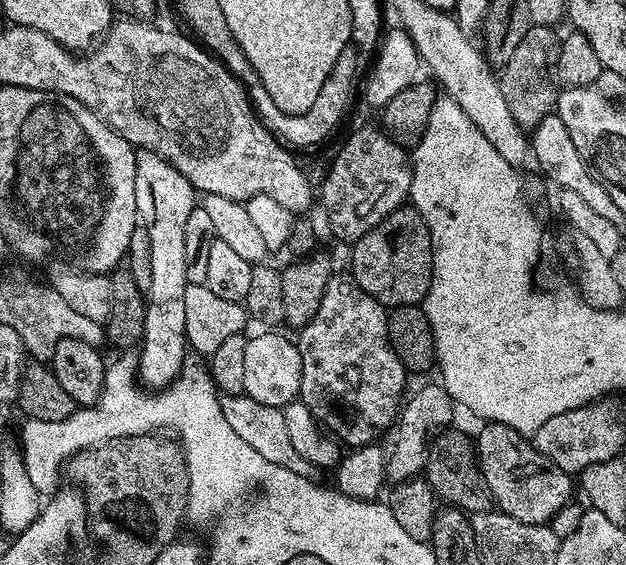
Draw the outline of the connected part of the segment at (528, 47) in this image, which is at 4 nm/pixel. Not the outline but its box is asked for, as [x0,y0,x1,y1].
[498,25,561,129]

